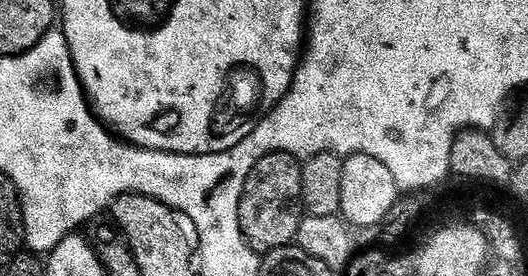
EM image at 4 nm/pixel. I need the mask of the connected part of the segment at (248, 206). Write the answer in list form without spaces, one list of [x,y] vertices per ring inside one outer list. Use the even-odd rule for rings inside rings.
[[[270,152],[258,163],[259,173],[271,172],[274,176],[251,179],[242,199],[242,229],[255,245],[263,244],[262,248],[269,250],[284,248],[297,241],[298,231],[304,219],[304,208],[300,203],[303,167],[303,161],[293,152]]]

